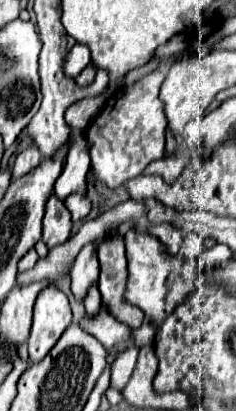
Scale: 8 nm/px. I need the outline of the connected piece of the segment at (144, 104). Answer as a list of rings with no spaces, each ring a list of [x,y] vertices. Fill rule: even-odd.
[[[153,71],[131,87],[125,87],[121,97],[107,103],[101,115],[87,127],[85,135],[91,141],[91,171],[97,181],[109,189],[137,177],[151,161],[163,157],[167,119],[159,99],[159,87],[165,81],[163,71]]]

